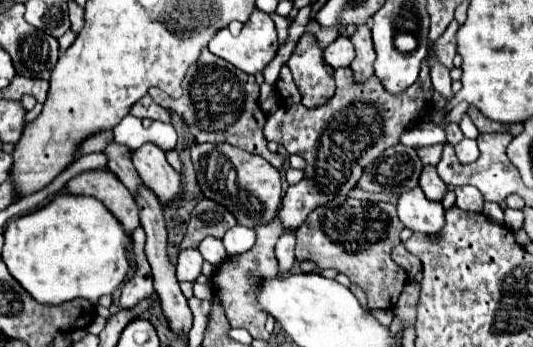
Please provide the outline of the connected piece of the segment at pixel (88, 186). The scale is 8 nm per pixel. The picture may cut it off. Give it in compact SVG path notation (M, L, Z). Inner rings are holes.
M93 169L79 173L67 181L65 189L71 195L91 195L103 201L103 205L115 213L115 217L119 217L127 233L133 233L133 229L139 225L139 209L133 201L133 195L119 181L119 177L115 177L113 171Z

